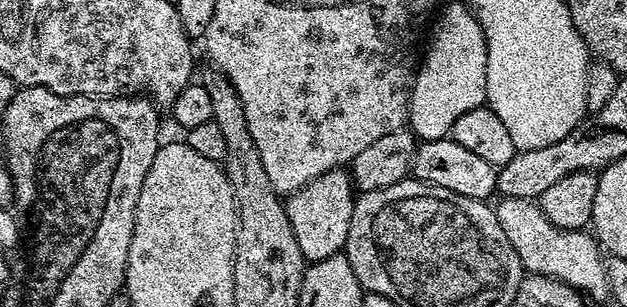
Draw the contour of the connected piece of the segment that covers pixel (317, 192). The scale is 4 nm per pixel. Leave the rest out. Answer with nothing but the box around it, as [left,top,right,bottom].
[284,169,355,263]

